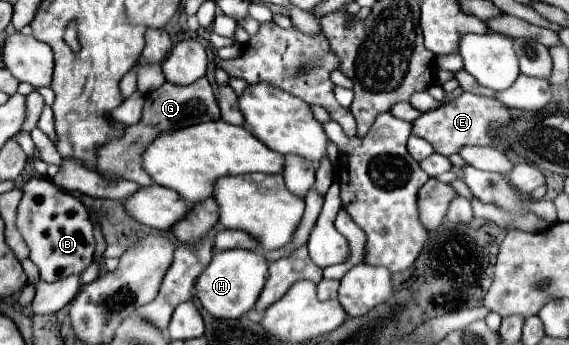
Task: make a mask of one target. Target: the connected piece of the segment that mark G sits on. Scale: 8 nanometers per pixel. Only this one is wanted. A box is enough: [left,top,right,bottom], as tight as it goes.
[97,77,219,187]

